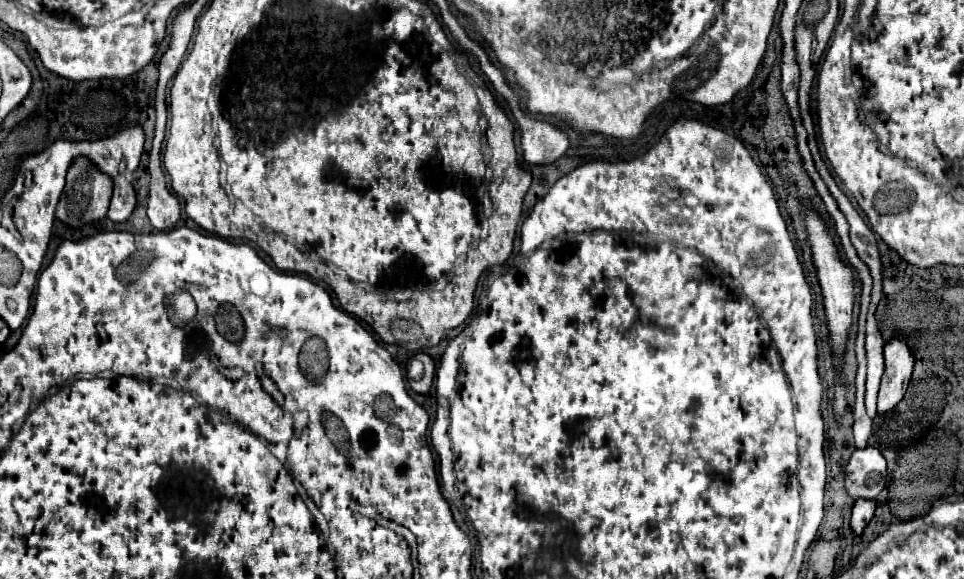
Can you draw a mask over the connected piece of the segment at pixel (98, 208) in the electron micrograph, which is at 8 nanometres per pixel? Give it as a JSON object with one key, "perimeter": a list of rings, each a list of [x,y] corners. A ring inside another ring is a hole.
{"perimeter":[[[78,158],[72,168],[68,170],[66,176],[66,188],[62,192],[62,198],[58,202],[56,208],[56,218],[72,228],[82,228],[90,222],[102,220],[108,212],[108,202],[112,198],[112,184],[110,178],[102,172],[98,172],[96,168],[92,168],[92,164],[88,162],[88,158]]]}

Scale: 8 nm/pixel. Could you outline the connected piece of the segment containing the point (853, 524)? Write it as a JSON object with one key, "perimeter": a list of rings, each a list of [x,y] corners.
{"perimeter":[[[856,500],[854,502],[852,516],[850,516],[850,528],[852,528],[852,532],[856,536],[860,536],[862,530],[866,528],[866,524],[872,520],[874,508],[876,508],[876,502],[874,500]]]}

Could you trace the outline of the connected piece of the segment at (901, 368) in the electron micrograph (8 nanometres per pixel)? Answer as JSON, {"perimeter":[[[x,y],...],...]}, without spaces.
{"perimeter":[[[900,338],[884,346],[884,376],[878,392],[878,414],[894,410],[906,394],[912,376],[912,352]]]}

